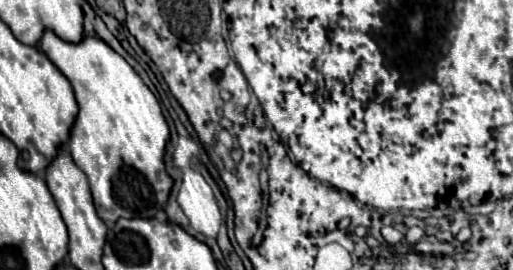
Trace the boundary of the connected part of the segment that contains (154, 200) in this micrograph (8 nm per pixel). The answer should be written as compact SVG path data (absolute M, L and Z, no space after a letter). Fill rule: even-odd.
M45 30L39 46L73 84L79 112L71 126L67 148L89 180L99 218L109 226L117 218L165 220L163 206L169 198L171 178L165 172L163 154L169 126L153 92L127 60L97 34L85 32L75 44Z

